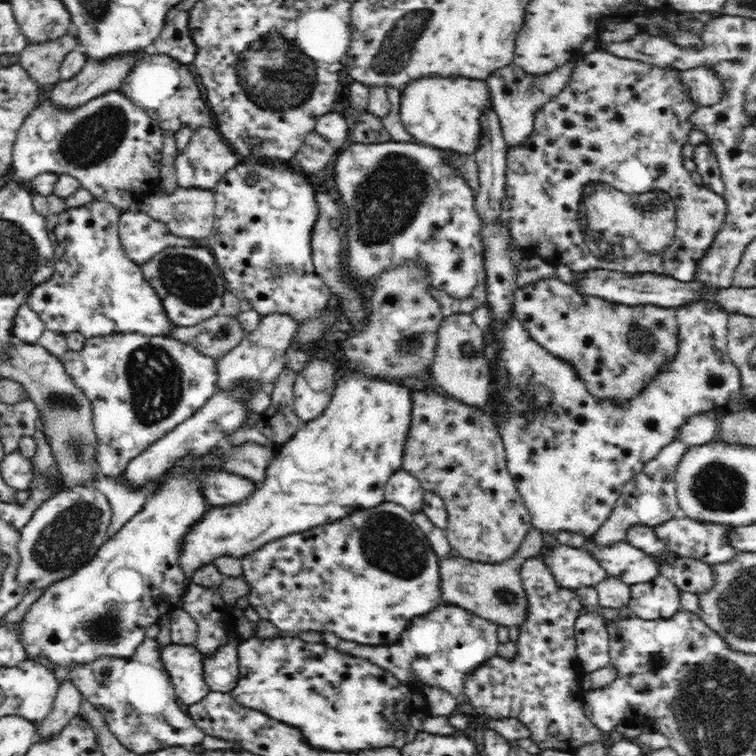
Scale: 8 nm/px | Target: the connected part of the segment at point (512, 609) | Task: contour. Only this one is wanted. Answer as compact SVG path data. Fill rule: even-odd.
M532 530L530 536L524 540L523 546L520 546L516 557L502 564L478 562L454 552L451 548L449 553L440 555L437 560L440 574L437 592L439 592L441 602L459 606L496 625L500 623L509 627L520 625L525 617L525 596L521 587L519 564L526 555L540 553L543 550L543 544L539 532Z

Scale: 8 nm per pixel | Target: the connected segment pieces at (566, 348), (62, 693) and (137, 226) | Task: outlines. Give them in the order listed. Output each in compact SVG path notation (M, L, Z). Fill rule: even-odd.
M558 277L539 278L517 288L513 294L513 305L521 322L531 332L536 342L551 354L560 356L575 364L588 383L588 389L596 395L608 395L616 399L627 399L641 387L641 384L676 352L678 336L677 313L672 307L656 304L621 304L581 292L578 286L570 285Z
M70 678L59 682L54 708L44 722L38 723L39 736L59 731L72 717L79 716L81 706L86 702L84 693Z
M139 210L122 212L117 227L125 255L139 267L166 245L196 246L194 239L172 236L163 224Z

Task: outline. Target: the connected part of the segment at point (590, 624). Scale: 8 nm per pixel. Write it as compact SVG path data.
M589 608L585 612L580 613L574 621L575 653L577 654L577 658L580 659L580 664L582 665L583 670L587 673L602 670L602 668L611 664L608 646L608 632L606 632L604 624L606 624L606 619L601 612L597 611L595 608Z

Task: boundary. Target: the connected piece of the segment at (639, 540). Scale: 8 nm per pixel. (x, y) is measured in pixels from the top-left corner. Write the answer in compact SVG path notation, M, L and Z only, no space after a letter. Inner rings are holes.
M638 525L630 528L630 532L627 533L626 540L647 554L658 567L662 564L672 565L680 557L670 549L670 545L662 541L662 537L656 535L654 527Z

